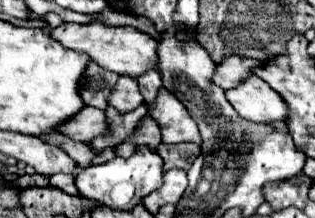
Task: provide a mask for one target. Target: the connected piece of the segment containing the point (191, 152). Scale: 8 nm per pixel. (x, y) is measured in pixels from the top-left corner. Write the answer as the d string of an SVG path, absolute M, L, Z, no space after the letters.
M160 144L158 154L164 160L164 170L178 168L188 172L192 162L200 154L200 146L198 144Z

